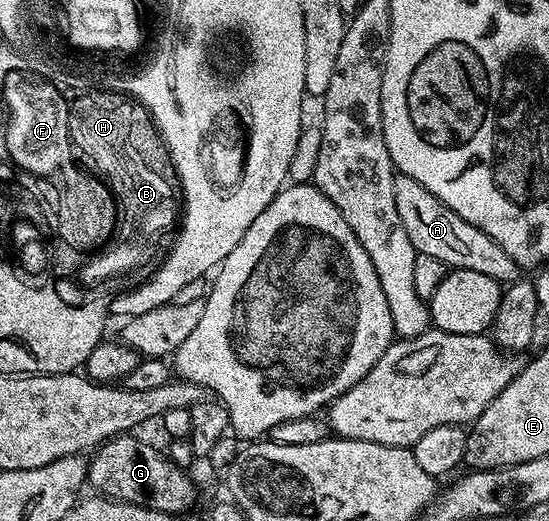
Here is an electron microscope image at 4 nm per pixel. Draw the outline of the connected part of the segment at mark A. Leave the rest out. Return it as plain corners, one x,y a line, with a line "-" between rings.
398,173
392,183
392,199
396,199
396,211
400,215
400,223
404,223
404,231
408,231
408,239
412,239
412,247
415,253
433,255
440,259
448,267
456,269
471,269
481,271
484,275
492,275
499,283
513,283
519,280
520,270
512,255
496,243
484,231
472,227
452,207
440,203
432,191
420,187
416,179
408,175

